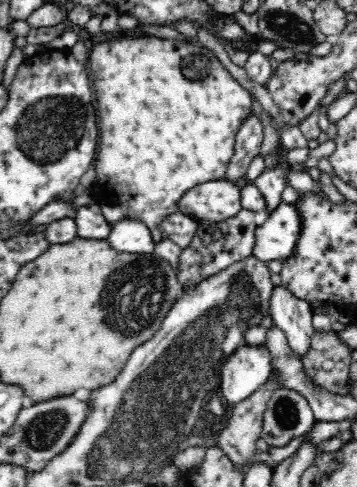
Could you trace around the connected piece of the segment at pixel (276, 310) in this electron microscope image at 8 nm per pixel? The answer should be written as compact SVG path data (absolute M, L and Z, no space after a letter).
M284 286L276 287L269 301L273 324L285 332L290 348L302 360L308 354L314 326L312 304L292 295Z

